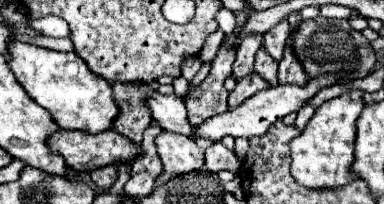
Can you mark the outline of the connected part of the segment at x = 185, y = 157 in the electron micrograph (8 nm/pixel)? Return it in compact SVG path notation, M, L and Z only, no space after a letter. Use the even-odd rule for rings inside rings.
M162 132L160 136L156 136L156 146L158 156L164 164L164 172L158 178L156 186L160 186L164 180L170 180L176 174L200 170L204 164L204 150L198 148L198 144L188 136Z

